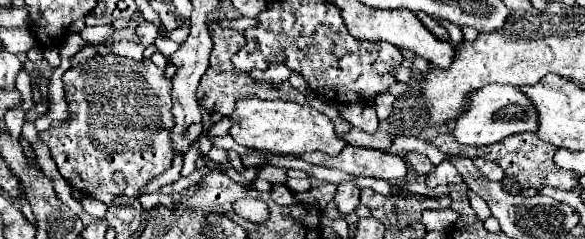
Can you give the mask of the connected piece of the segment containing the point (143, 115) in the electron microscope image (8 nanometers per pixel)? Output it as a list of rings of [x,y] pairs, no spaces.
[[[98,53],[90,57],[84,65],[68,69],[62,81],[66,95],[76,93],[76,113],[70,113],[60,127],[50,127],[38,133],[40,141],[50,149],[50,157],[54,159],[60,175],[70,187],[106,205],[110,205],[116,195],[138,197],[156,175],[164,173],[172,165],[172,81],[164,77],[164,69],[158,69],[152,59],[144,57],[142,61],[134,61],[116,53]]]

